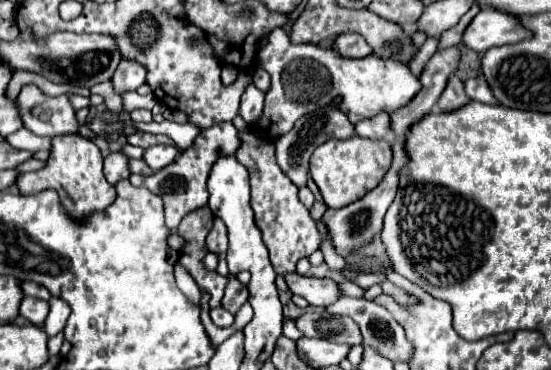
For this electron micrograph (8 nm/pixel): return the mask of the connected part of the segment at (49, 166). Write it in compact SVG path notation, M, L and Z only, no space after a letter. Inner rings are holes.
M79 133L51 137L51 149L45 167L33 173L19 173L17 189L23 195L39 193L43 189L55 189L61 197L61 203L73 217L87 217L93 211L103 211L115 199L115 189L103 175L103 155L99 147Z

